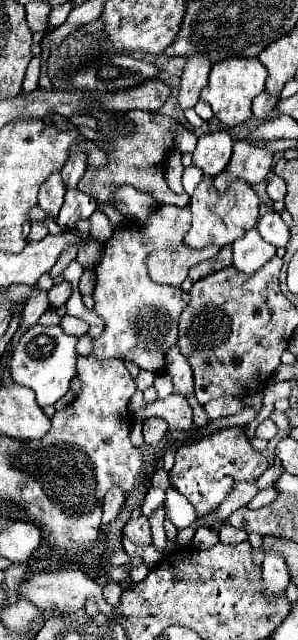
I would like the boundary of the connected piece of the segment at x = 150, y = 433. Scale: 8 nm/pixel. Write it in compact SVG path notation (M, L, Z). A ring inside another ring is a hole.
M149 417L143 421L143 437L147 445L155 445L161 441L161 437L167 433L167 423L157 419L157 417Z

